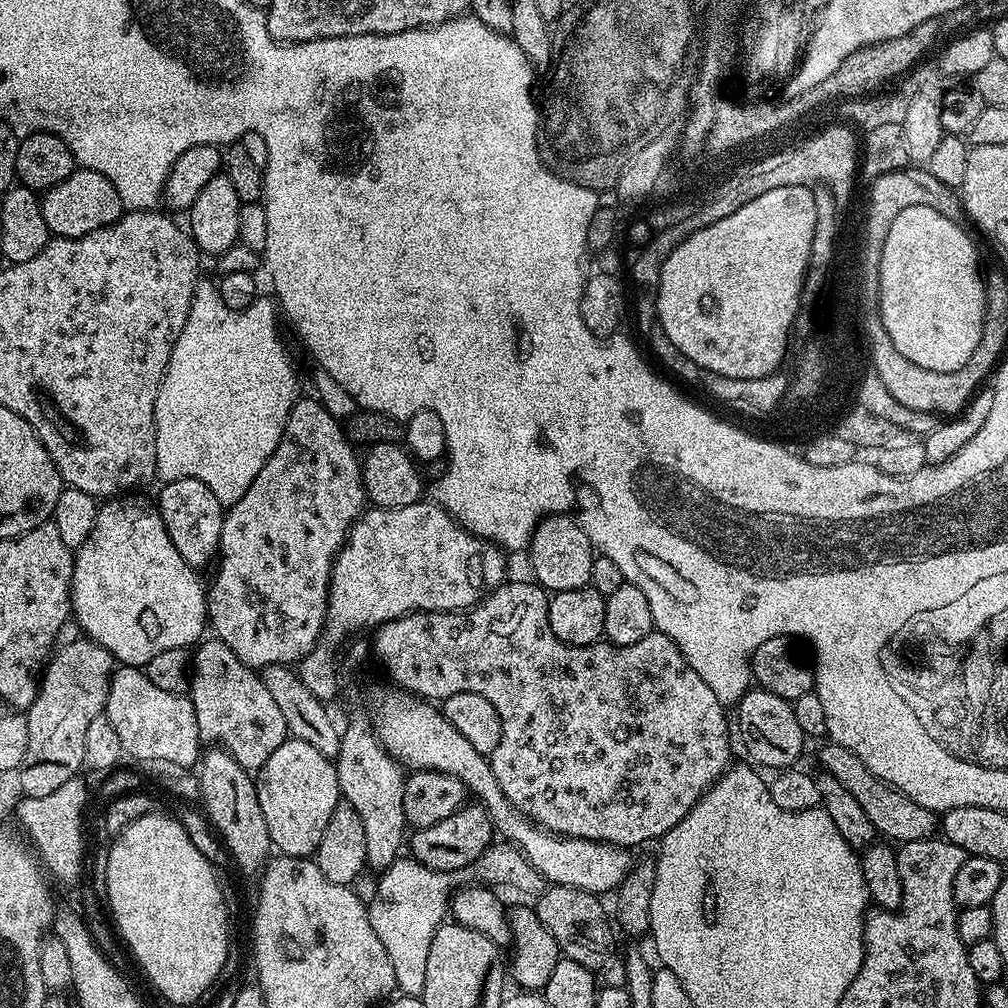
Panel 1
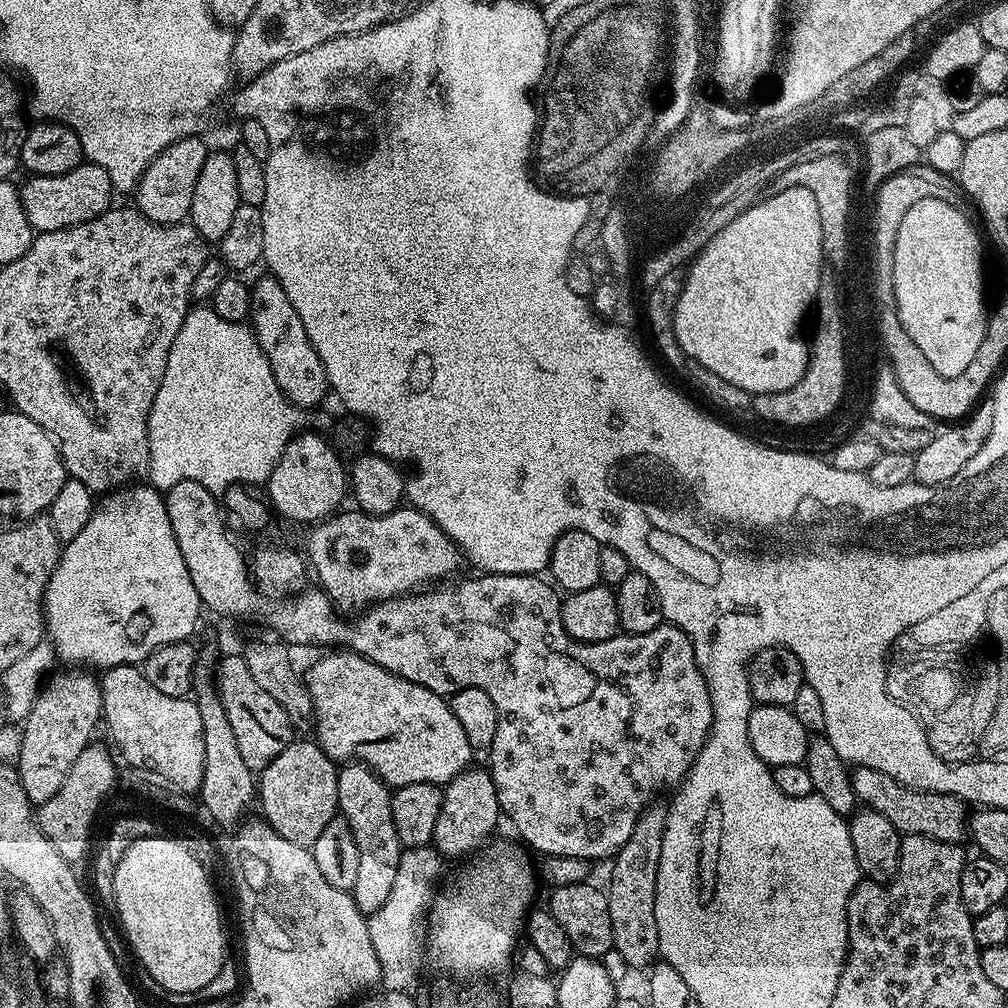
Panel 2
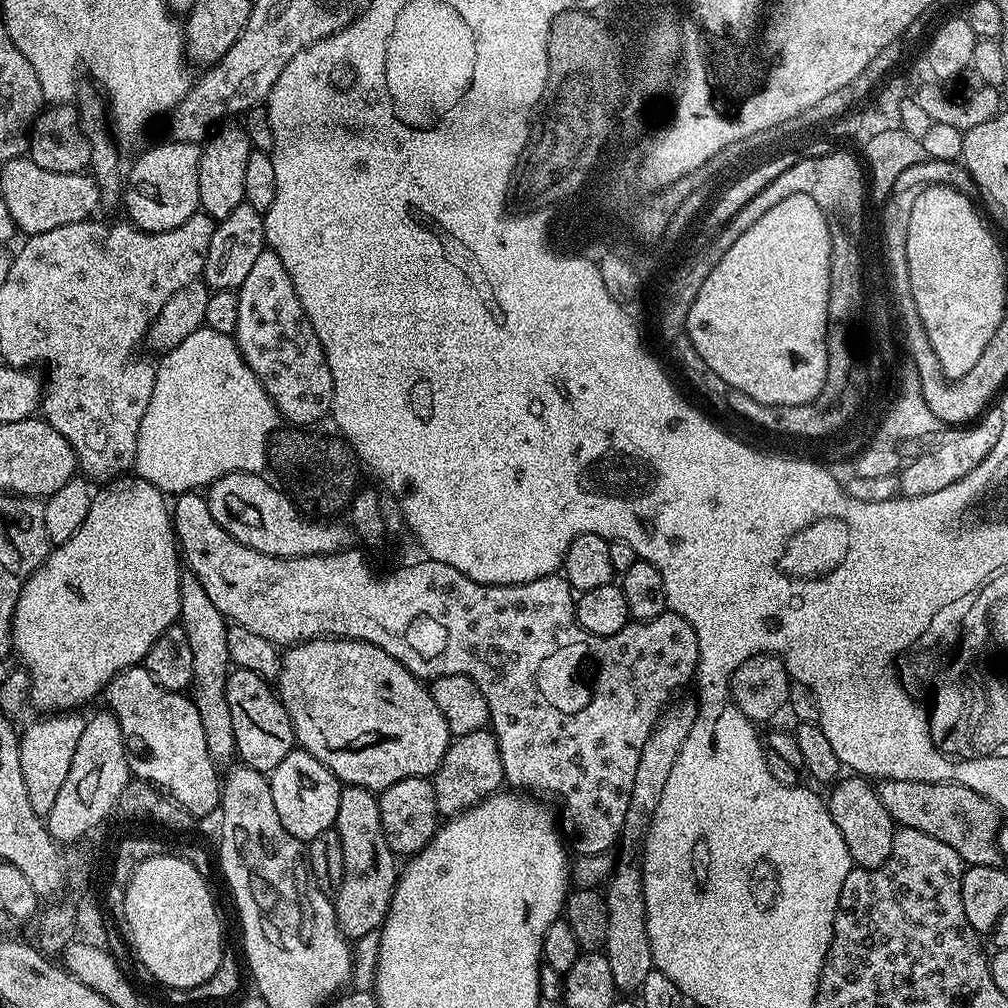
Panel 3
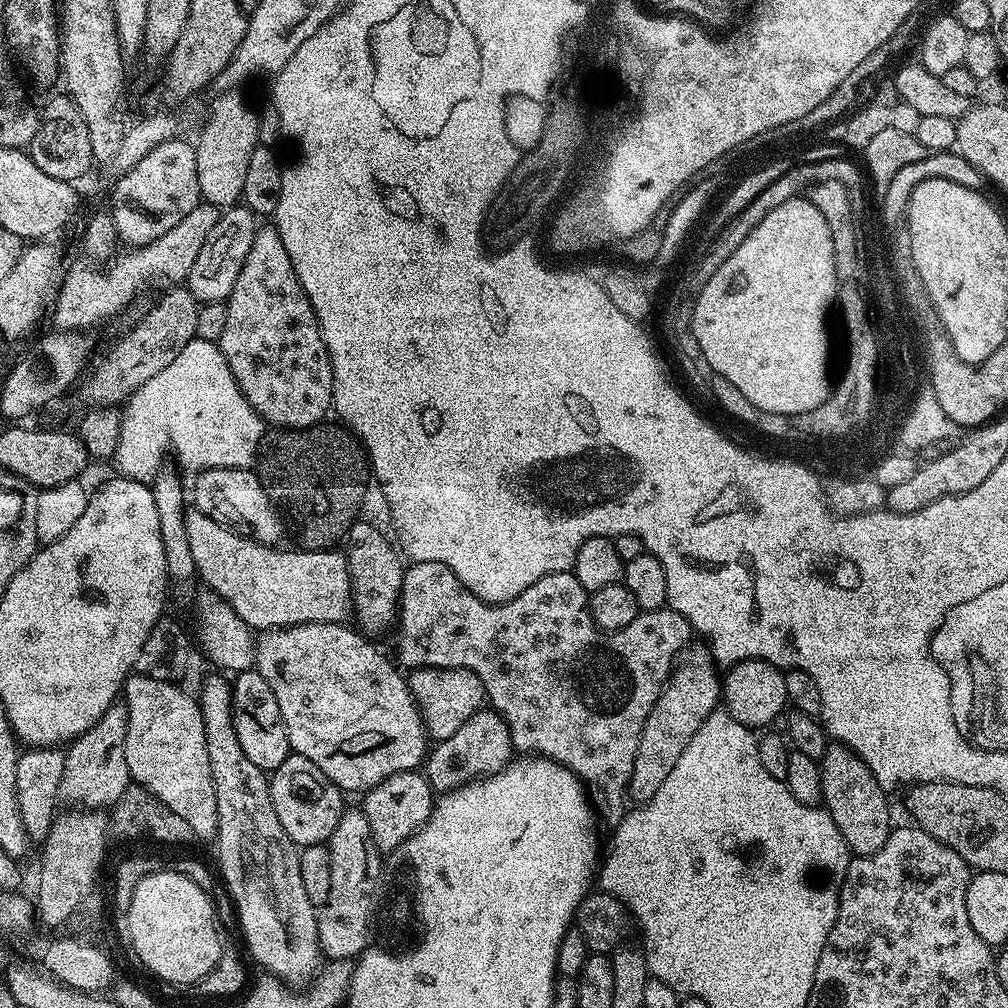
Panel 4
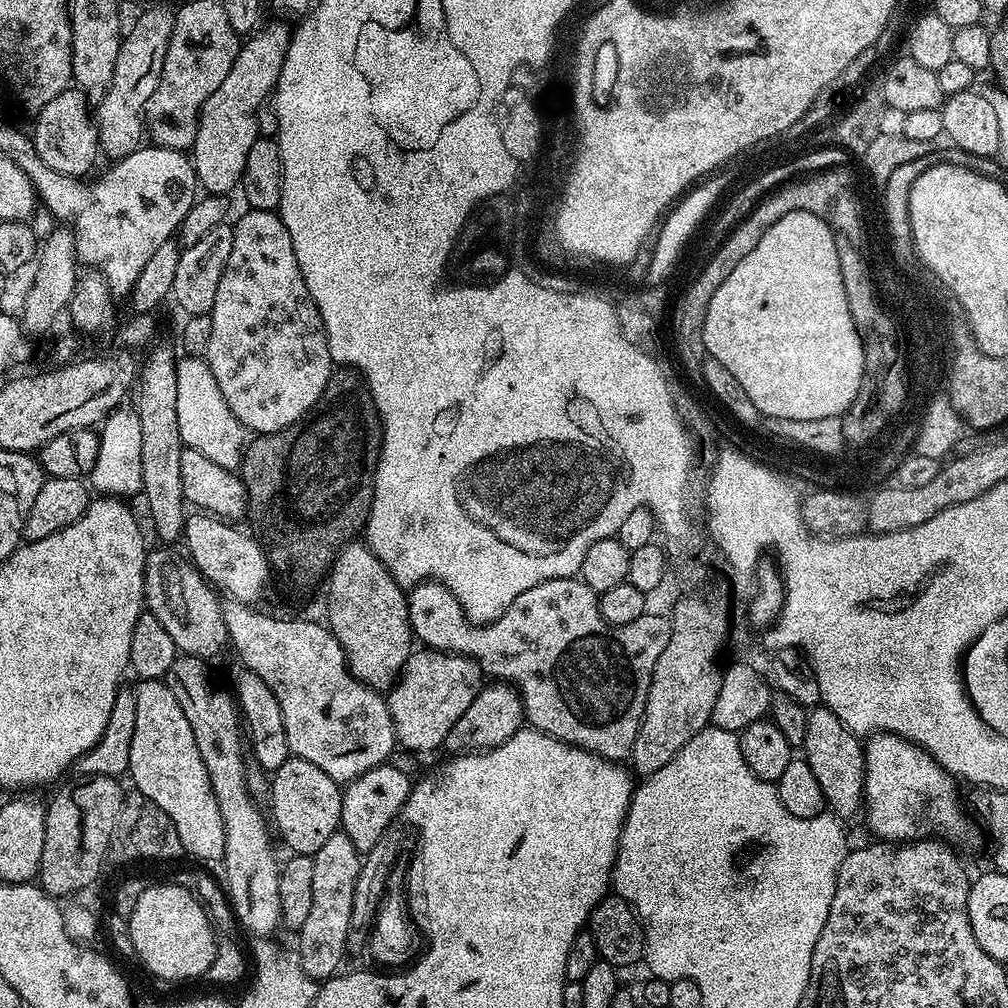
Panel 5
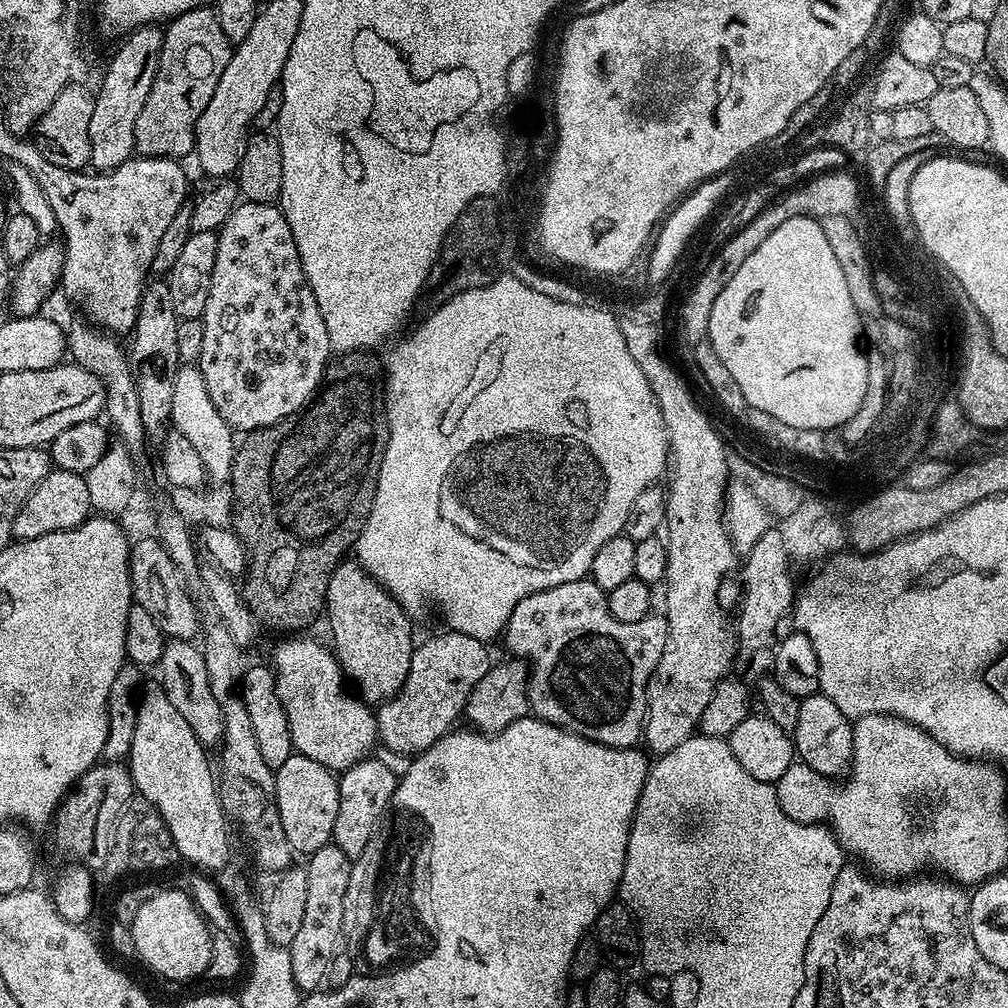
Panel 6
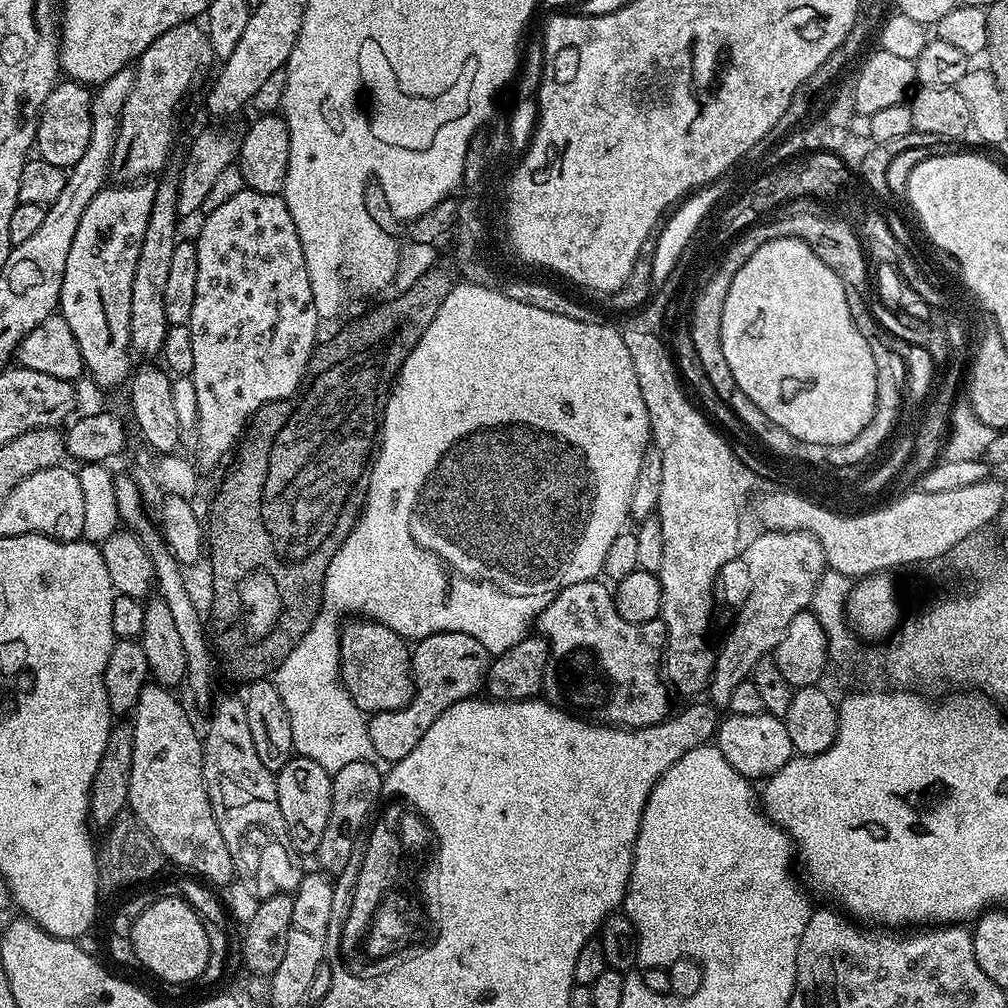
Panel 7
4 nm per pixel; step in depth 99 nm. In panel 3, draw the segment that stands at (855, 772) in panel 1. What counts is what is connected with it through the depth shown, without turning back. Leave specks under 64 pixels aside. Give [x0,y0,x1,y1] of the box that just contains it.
[878,780,1002,866]

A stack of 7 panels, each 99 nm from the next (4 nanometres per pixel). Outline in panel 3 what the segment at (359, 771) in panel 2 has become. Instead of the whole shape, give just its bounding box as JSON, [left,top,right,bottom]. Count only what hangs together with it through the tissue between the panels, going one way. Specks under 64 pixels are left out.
[334,787,398,942]

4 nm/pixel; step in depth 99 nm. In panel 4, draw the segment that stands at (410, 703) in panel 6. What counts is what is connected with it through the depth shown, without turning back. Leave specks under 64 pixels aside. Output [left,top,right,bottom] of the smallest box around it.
[407,668,486,742]

